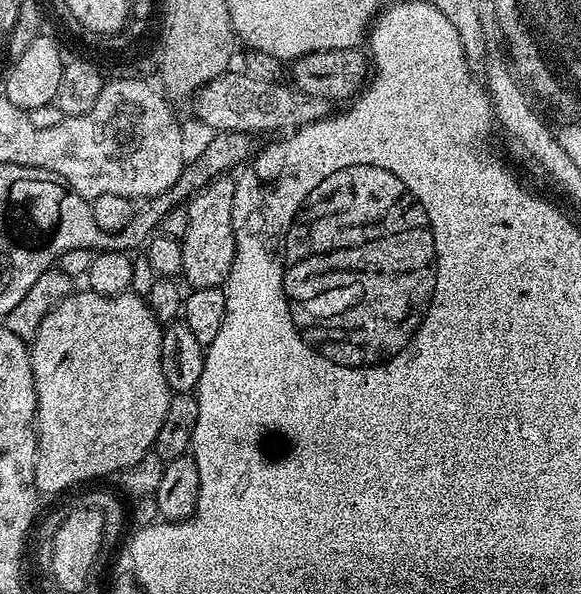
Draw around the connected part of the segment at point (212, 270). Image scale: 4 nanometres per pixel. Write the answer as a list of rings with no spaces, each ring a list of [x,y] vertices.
[[[217,178],[211,180],[206,187],[200,189],[191,200],[187,201],[186,234],[180,240],[180,245],[182,246],[182,276],[183,279],[189,280],[189,285],[192,288],[218,288],[228,283],[228,275],[234,266],[234,254],[236,253],[236,231],[234,230],[235,189],[235,179]]]

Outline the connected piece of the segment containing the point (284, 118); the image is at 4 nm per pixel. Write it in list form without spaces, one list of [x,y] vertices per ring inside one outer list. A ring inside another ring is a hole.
[[[229,70],[223,72],[218,78],[214,78],[206,86],[202,86],[196,93],[194,93],[194,99],[191,101],[190,108],[196,111],[196,116],[205,124],[208,128],[213,128],[213,133],[219,134],[222,132],[243,132],[245,134],[253,134],[252,132],[280,132],[276,134],[284,134],[289,130],[295,130],[297,128],[304,128],[308,124],[313,124],[319,120],[324,120],[330,115],[330,102],[326,98],[314,98],[314,94],[306,94],[305,92],[299,92],[297,88],[292,87],[291,83],[284,82],[284,84],[275,84],[272,80],[263,80],[260,76],[247,76],[244,72],[236,72],[237,70]]]

